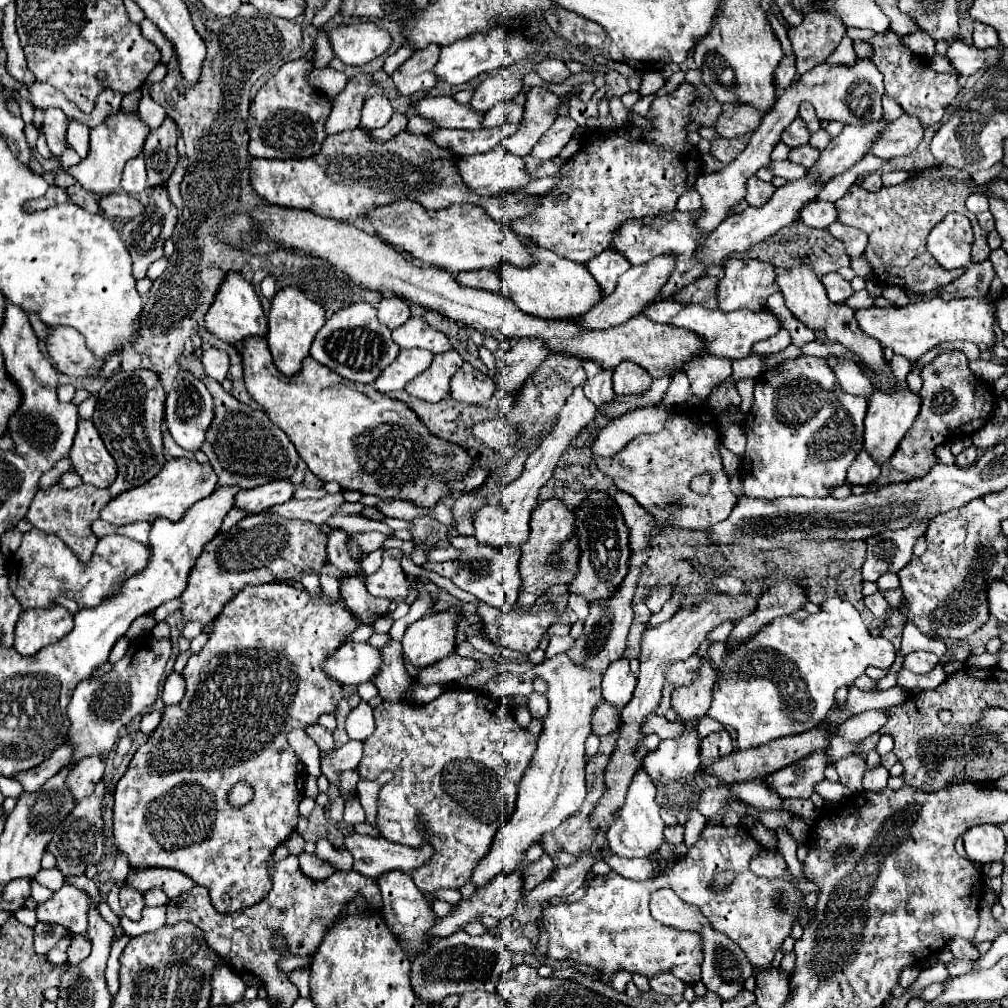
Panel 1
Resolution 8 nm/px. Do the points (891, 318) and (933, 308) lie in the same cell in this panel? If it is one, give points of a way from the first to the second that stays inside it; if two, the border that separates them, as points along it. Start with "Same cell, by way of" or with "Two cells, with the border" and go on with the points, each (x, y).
Same cell, by way of (912, 322)

